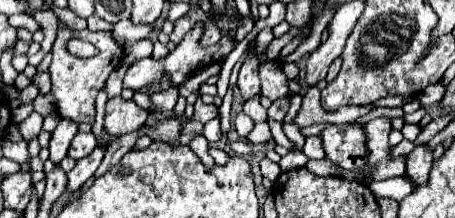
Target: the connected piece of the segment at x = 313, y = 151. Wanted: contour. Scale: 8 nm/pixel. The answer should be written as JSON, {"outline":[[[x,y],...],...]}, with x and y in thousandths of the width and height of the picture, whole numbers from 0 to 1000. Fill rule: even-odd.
{"outline":[[[673,628],[664,702],[677,711],[681,729],[712,729],[716,711],[712,711],[712,683],[708,683],[708,638],[703,628]]]}

